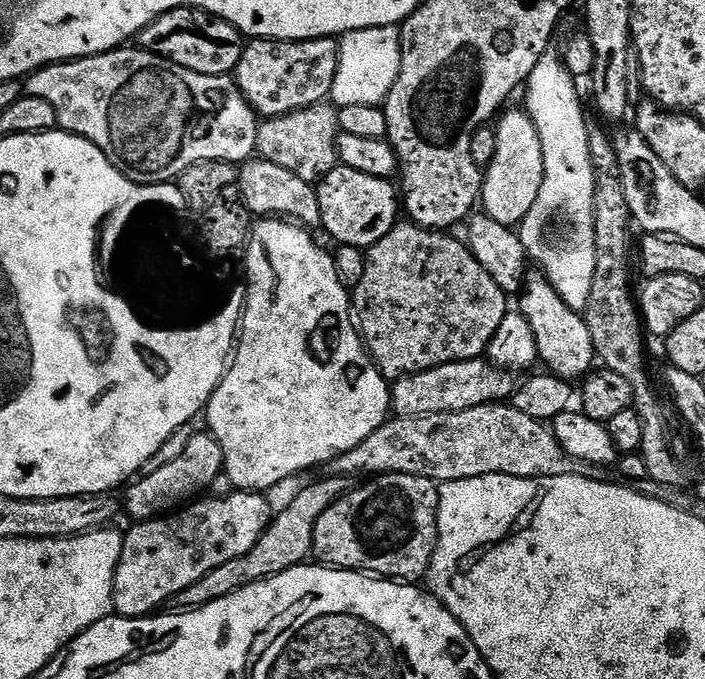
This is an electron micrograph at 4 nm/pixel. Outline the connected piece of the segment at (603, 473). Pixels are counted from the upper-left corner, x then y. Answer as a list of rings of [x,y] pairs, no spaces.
[[[506,402],[483,404],[458,412],[439,412],[429,416],[396,416],[384,421],[384,424],[370,434],[354,450],[344,452],[331,461],[331,471],[337,476],[355,478],[365,472],[365,477],[372,478],[386,472],[401,472],[411,476],[430,478],[437,482],[462,481],[470,477],[484,477],[490,473],[502,473],[510,477],[568,477],[580,476],[587,480],[611,483],[613,471],[607,467],[594,466],[574,459],[562,450],[551,429],[540,420],[527,417],[526,414]]]

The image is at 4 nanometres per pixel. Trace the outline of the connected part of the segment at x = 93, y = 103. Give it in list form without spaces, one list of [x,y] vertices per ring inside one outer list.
[[[121,46],[97,56],[84,56],[80,60],[65,60],[62,64],[45,64],[43,68],[36,69],[35,72],[27,77],[26,92],[27,95],[34,98],[50,102],[50,106],[54,106],[56,111],[56,123],[63,131],[86,138],[94,146],[98,146],[98,150],[102,150],[108,156],[108,161],[127,180],[133,180],[136,184],[167,184],[179,178],[182,170],[186,170],[198,162],[225,160],[240,166],[253,159],[256,152],[258,117],[255,110],[249,106],[248,99],[240,93],[240,88],[231,75],[207,76],[206,74],[198,74],[194,70],[186,70],[182,66],[178,66],[173,60],[155,56],[153,52],[145,52],[139,46]]]

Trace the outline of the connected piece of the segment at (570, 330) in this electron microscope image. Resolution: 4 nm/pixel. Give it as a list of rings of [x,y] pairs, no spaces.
[[[539,270],[533,271],[525,279],[524,287],[519,293],[518,299],[520,299],[518,311],[524,315],[526,322],[530,322],[530,327],[534,330],[534,342],[538,342],[539,363],[541,365],[545,364],[548,367],[545,369],[551,375],[569,382],[576,382],[593,371],[597,359],[594,342],[590,339],[590,326],[586,326],[581,313],[570,310],[570,306],[566,306],[566,302],[562,302],[562,294],[558,294],[558,290],[554,290],[554,286],[545,278],[543,272]]]

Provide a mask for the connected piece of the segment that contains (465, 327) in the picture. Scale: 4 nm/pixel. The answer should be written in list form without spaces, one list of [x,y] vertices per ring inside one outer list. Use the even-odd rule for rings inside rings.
[[[397,222],[378,242],[365,251],[366,270],[358,286],[351,289],[352,315],[368,355],[384,379],[395,382],[434,366],[446,366],[459,360],[478,360],[487,353],[502,318],[510,311],[509,297],[482,270],[463,239],[455,240],[444,230],[423,228],[411,222]]]

